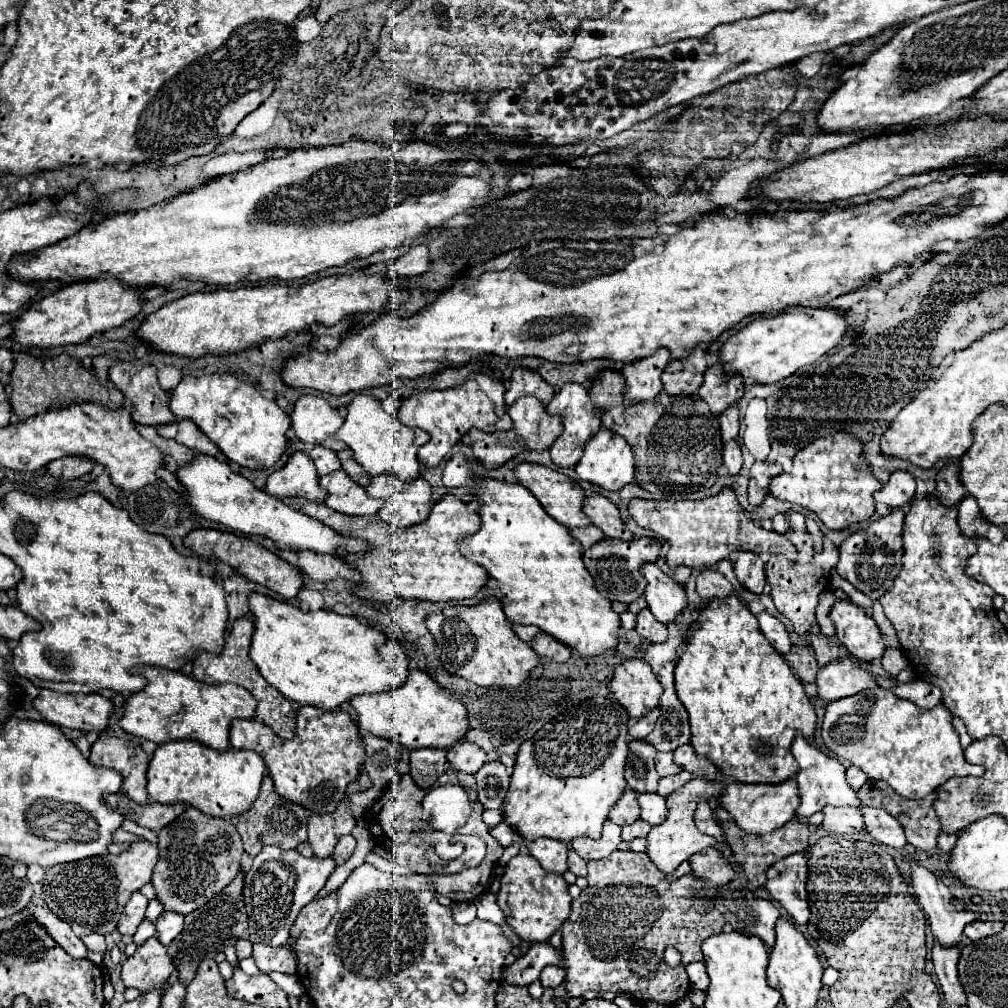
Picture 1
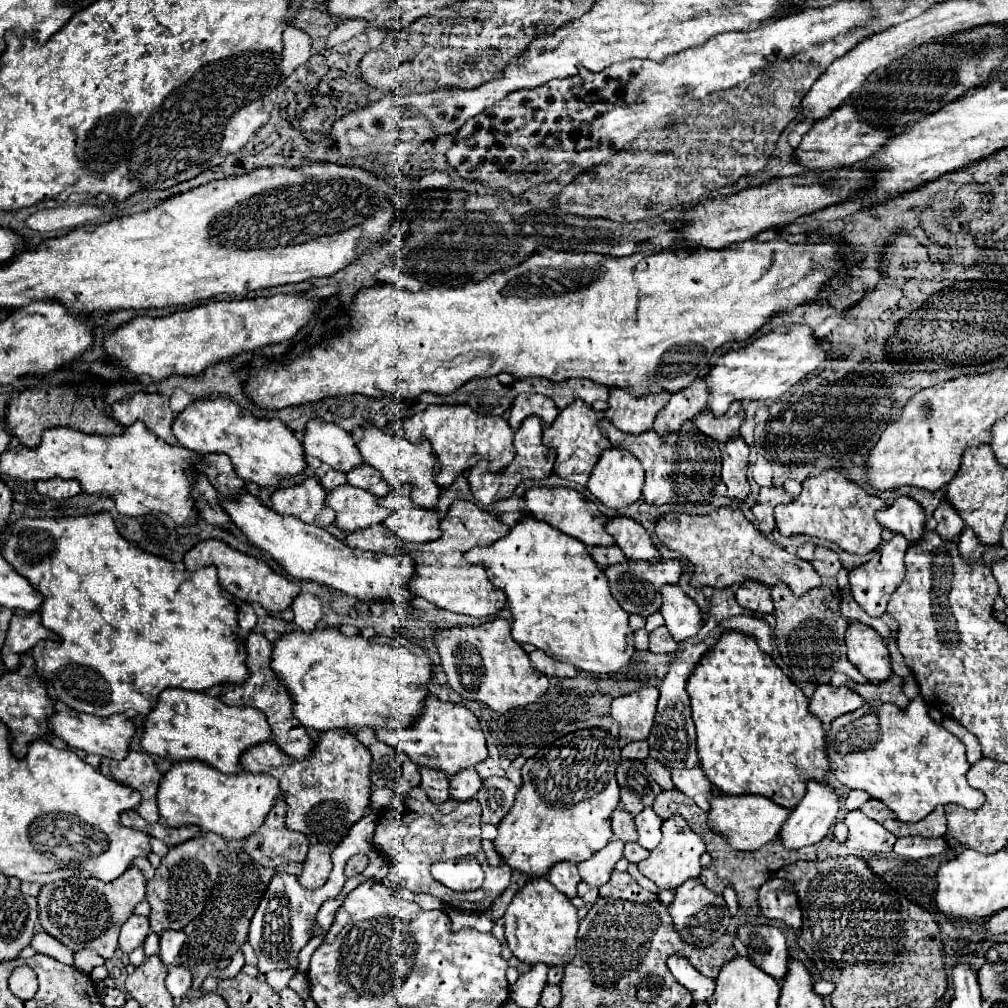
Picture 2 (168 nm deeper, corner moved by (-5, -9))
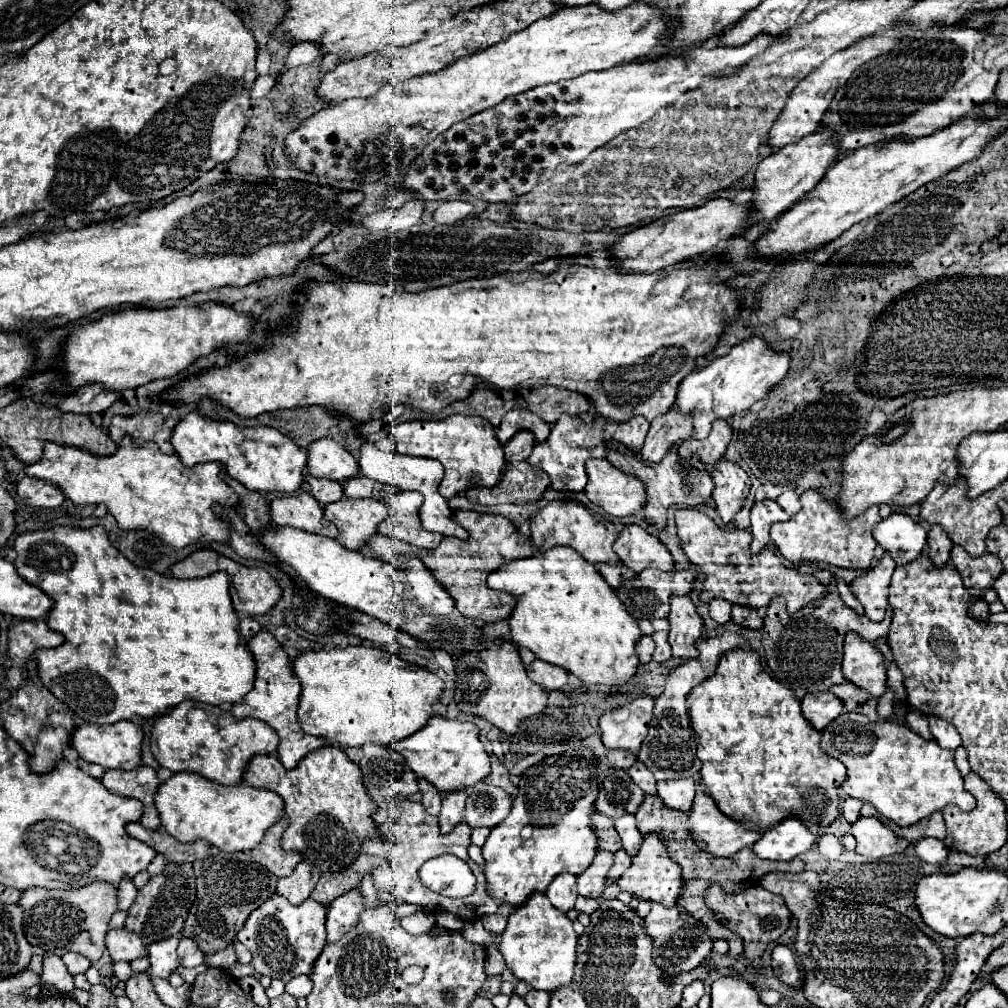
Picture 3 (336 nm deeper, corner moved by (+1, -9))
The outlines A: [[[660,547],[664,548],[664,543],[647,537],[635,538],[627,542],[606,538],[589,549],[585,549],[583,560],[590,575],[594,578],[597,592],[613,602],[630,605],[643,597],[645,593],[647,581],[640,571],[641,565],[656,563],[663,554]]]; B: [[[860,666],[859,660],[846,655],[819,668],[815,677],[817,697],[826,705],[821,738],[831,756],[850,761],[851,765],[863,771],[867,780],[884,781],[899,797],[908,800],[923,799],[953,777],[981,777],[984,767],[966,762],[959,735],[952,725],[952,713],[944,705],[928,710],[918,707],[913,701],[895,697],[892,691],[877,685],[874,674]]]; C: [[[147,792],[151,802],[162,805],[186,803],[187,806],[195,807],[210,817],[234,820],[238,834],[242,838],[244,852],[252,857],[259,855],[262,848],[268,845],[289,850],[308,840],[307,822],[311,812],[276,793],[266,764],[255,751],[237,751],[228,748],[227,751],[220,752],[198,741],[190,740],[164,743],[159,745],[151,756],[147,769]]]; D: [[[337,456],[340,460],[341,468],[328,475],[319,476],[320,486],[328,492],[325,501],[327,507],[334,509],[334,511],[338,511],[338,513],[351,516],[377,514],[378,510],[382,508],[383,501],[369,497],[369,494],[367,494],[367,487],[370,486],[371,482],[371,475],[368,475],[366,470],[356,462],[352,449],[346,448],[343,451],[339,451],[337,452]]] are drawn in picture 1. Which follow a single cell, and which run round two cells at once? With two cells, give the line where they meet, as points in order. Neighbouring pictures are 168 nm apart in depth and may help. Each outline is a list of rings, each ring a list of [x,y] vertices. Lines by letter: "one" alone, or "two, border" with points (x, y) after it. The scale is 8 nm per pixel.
A: one
B: two, border (879, 686), (866, 688), (825, 704)
C: two, border (267, 773), (263, 776), (258, 794), (253, 802), (244, 812), (233, 819)
D: two, border (340, 468), (355, 482), (366, 488)

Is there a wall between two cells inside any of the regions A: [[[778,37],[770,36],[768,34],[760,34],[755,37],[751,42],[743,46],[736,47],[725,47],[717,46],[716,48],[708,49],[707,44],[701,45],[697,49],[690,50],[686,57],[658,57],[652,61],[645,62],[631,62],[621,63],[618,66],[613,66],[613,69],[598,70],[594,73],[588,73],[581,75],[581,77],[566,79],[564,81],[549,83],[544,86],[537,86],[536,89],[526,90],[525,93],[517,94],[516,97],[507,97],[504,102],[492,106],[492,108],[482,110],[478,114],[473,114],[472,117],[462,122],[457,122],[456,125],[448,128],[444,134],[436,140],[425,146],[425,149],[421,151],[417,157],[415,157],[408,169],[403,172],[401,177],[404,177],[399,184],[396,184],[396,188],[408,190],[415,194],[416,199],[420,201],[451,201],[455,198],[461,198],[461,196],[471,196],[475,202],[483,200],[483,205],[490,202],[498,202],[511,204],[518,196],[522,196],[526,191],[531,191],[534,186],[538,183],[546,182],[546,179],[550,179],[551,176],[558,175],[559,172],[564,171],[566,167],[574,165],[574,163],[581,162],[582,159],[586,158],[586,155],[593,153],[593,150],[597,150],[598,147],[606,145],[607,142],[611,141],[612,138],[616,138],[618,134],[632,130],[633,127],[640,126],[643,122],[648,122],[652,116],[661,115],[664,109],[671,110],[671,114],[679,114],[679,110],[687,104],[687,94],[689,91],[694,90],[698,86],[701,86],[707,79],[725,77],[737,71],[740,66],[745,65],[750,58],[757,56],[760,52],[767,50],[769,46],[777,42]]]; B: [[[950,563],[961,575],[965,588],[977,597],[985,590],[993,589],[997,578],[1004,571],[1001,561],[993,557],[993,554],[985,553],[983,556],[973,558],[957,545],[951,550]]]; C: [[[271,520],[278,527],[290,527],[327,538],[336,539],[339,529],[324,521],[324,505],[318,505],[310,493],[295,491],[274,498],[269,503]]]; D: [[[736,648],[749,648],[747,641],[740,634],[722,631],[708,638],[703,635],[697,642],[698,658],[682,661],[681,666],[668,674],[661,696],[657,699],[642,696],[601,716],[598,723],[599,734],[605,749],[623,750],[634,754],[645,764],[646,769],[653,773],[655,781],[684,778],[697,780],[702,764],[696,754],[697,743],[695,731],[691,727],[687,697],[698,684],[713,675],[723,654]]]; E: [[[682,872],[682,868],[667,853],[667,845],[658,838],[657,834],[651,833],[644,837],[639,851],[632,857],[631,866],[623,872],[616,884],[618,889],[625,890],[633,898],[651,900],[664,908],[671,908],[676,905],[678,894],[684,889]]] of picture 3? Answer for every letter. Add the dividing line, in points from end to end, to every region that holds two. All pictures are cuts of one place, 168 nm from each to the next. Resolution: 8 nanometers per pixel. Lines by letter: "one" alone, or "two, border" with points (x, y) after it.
A: one
B: one
C: one
D: two, border (654, 699), (653, 714), (649, 722), (648, 731), (640, 744), (636, 757)
E: one

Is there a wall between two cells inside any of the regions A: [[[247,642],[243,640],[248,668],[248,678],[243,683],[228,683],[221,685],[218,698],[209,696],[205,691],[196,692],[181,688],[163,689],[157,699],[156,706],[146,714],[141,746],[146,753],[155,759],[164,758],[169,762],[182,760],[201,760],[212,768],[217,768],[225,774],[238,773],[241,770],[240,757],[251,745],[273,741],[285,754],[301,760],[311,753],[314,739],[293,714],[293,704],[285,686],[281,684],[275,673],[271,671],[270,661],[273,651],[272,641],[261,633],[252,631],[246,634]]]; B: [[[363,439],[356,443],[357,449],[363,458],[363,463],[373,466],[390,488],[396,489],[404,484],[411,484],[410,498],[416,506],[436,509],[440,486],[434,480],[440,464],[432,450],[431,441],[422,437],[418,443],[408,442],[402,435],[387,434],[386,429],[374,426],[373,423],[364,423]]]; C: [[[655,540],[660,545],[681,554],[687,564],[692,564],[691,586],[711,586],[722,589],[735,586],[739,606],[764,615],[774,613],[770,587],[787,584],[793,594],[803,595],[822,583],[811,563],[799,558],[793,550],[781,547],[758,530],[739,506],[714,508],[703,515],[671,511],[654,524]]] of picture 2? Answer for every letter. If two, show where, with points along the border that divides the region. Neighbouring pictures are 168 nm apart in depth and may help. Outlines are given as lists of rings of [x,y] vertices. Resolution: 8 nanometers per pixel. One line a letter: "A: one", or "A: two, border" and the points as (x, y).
A: two, border (218, 698), (228, 705), (241, 704), (257, 707), (266, 718), (272, 740)
B: one
C: two, border (735, 586), (747, 579), (754, 579), (765, 583), (769, 587)

